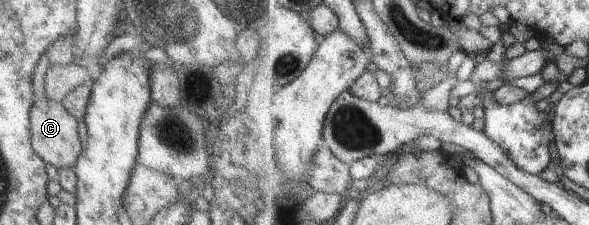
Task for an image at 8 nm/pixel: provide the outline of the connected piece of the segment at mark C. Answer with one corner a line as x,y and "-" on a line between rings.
40,97
33,100
28,112
29,142
32,151
45,163
56,169
73,167
81,150
78,140
78,122
70,115
61,102

